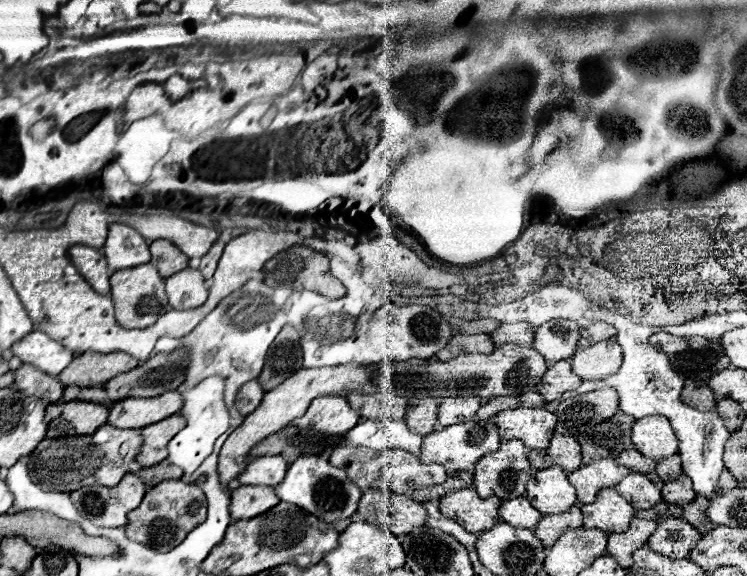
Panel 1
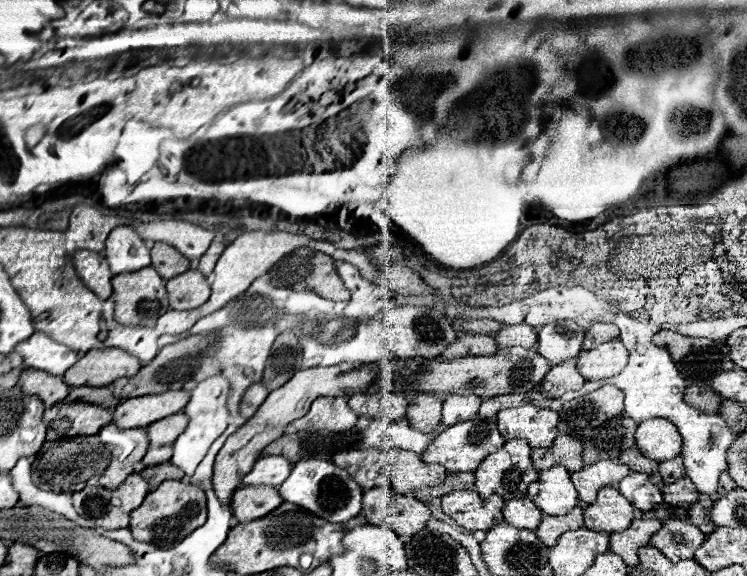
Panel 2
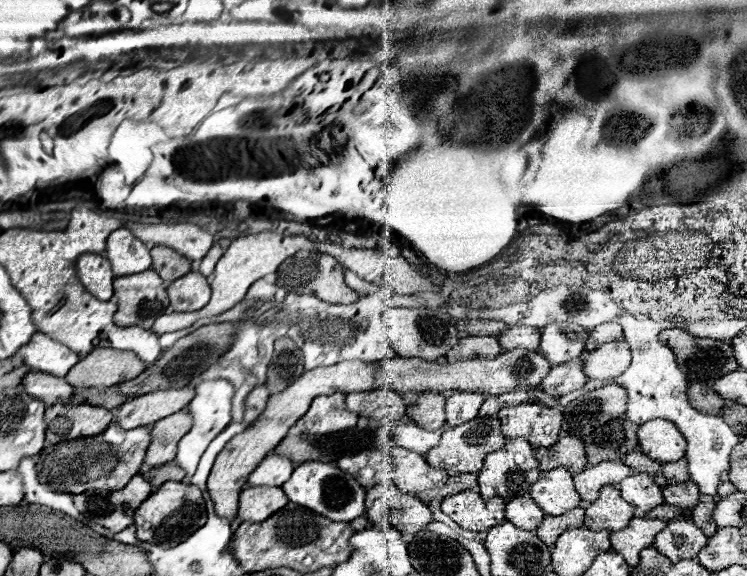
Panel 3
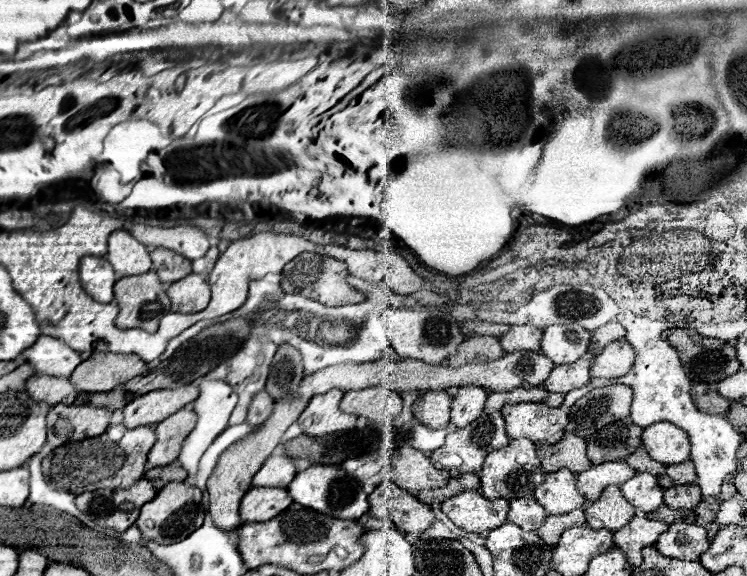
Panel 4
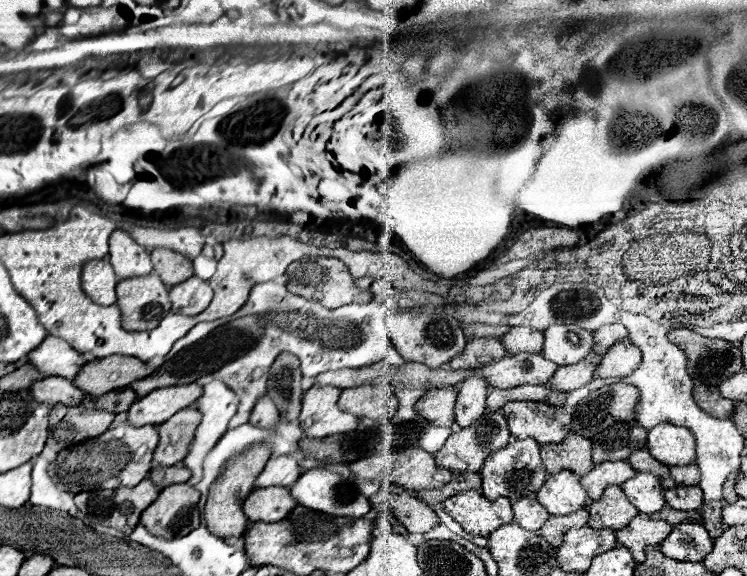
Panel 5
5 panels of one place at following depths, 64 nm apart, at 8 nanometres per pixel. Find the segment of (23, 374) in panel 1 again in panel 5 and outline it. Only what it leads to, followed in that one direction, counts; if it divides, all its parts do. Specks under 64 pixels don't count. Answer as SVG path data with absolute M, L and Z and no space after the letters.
M48 376L40 382L34 382L32 396L42 404L66 404L78 406L84 400L84 392L72 384L72 380L64 380L60 376Z

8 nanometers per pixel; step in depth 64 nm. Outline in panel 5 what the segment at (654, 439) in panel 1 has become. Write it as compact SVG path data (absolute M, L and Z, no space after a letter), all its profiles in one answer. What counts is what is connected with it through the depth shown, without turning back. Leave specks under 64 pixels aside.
M658 424L648 432L650 454L666 466L688 466L696 462L696 438L684 426Z

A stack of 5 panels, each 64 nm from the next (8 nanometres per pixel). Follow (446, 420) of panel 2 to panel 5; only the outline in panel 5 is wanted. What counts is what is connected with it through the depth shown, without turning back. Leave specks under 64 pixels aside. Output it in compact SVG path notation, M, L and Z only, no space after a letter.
M472 376L462 382L460 396L456 400L456 410L454 410L456 412L454 424L458 428L470 426L472 422L476 422L476 418L480 418L484 414L488 390L490 390L490 386L486 384L486 380L482 376Z

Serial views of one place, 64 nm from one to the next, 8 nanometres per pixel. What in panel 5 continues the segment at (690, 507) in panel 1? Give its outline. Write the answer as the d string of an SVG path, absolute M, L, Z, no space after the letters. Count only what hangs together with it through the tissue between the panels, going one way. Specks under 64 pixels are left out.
M704 502L702 506L702 520L704 528L710 532L712 538L718 538L724 532L724 522L722 522L722 508L724 502Z

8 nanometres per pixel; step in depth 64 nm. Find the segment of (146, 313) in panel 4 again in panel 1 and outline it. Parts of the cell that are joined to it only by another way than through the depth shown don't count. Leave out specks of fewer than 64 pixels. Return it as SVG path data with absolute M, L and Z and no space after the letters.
M136 266L134 270L118 270L110 278L112 284L112 300L116 308L116 320L124 328L148 328L152 326L162 314L168 312L168 298L164 292L164 278L158 270L148 266Z

